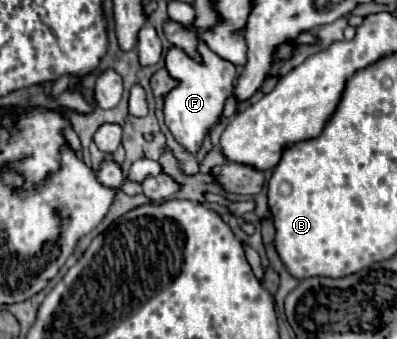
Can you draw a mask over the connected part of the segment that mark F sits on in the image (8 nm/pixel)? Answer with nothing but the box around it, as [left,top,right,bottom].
[163,43,235,155]

